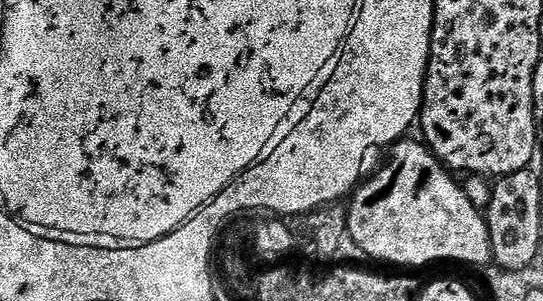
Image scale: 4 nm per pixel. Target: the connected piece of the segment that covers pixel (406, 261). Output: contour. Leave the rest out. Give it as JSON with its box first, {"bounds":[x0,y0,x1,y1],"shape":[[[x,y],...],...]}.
{"bounds":[347,137,492,267],"shape":[[[406,137],[395,144],[393,144],[387,153],[389,153],[384,167],[372,178],[367,178],[364,182],[353,190],[349,203],[347,204],[347,236],[350,241],[354,241],[355,245],[366,255],[386,263],[394,265],[402,265],[404,267],[422,267],[430,263],[438,261],[460,261],[470,265],[480,265],[479,267],[489,266],[492,260],[492,244],[490,243],[489,227],[487,218],[483,215],[481,210],[478,210],[467,199],[463,186],[453,177],[453,174],[445,169],[444,165],[433,155],[432,150],[429,149],[423,142],[419,140],[410,141]]]}

